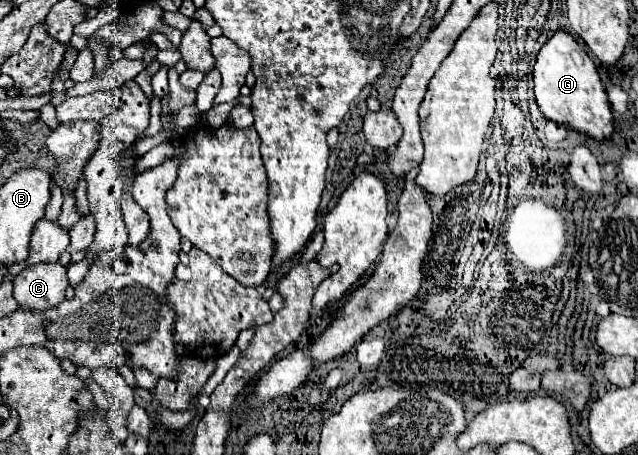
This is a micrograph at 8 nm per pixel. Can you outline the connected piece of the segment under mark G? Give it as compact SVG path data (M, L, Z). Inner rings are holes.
M563 30L555 32L553 38L541 48L533 78L535 78L535 98L539 110L551 122L559 126L567 126L599 142L611 140L615 132L615 124L613 124L613 112L609 100L605 96L605 86L597 74L593 60L567 32Z

